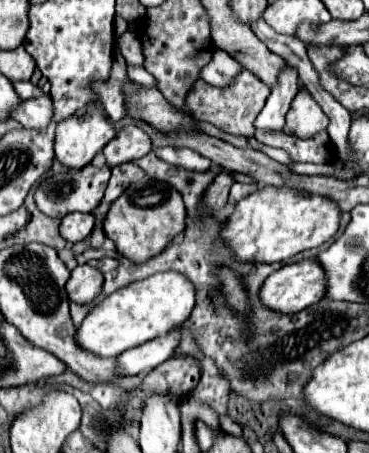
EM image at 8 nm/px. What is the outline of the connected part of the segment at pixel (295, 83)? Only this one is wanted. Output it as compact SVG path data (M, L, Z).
M285 61L283 69L277 75L277 83L269 87L271 93L267 97L265 107L255 119L257 129L283 129L285 113L289 111L289 105L299 91L299 83L301 81L299 81L297 69Z

